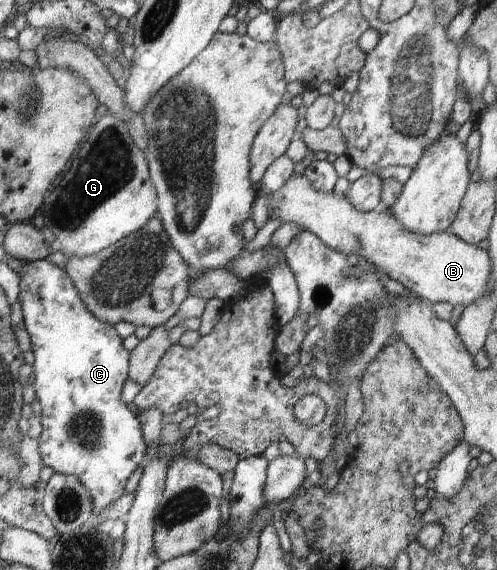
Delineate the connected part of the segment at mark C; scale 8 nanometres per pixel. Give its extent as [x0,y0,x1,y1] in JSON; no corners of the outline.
[18,260,147,514]

